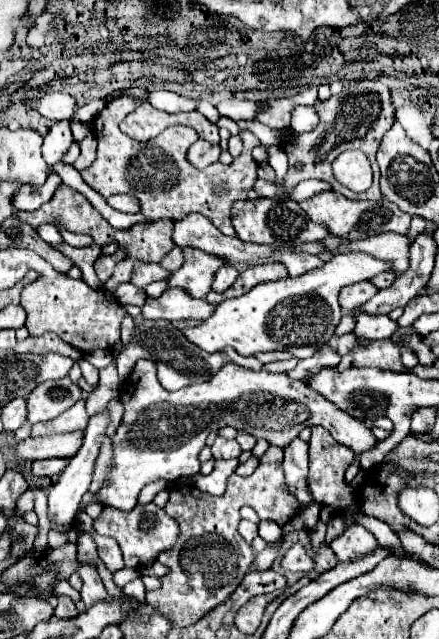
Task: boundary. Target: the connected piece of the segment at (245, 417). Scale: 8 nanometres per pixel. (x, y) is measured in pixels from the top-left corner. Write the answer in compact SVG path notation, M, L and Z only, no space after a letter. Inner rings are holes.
M138 361L134 371L120 391L124 417L112 437L112 467L104 485L96 491L104 505L112 505L122 511L130 511L136 505L140 489L150 481L176 481L180 477L196 475L200 471L198 453L206 445L208 433L226 425L254 437L268 439L272 445L282 449L310 425L322 425L338 443L348 445L356 453L370 451L378 445L372 429L362 419L350 417L324 395L314 391L308 383L290 381L284 373L252 371L226 363L216 375L212 375L212 379L204 383L190 385L180 391L166 391L156 379L156 367L152 361Z

